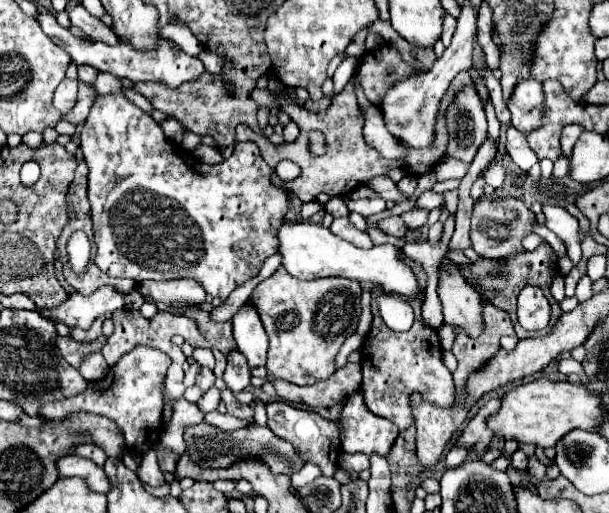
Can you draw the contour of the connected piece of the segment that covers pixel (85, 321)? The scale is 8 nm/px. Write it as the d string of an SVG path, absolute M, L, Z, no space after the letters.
M101 287L89 297L73 293L59 307L43 309L41 317L53 323L65 323L67 327L89 329L97 317L123 309L123 305L123 293L115 291L113 287Z

